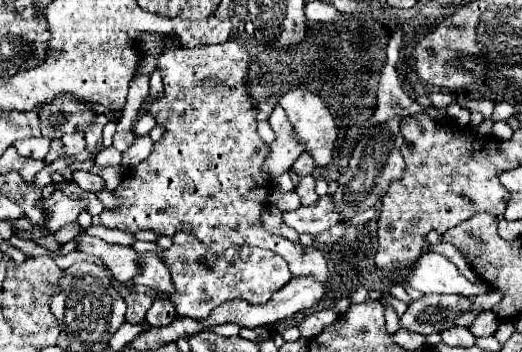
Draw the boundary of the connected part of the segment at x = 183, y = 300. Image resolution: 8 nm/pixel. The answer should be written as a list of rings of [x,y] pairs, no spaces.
[[[179,232],[173,236],[173,246],[165,250],[165,266],[173,278],[173,292],[169,300],[175,304],[175,310],[183,318],[203,320],[211,316],[215,306],[223,302],[243,298],[251,304],[267,302],[279,286],[285,286],[291,280],[287,262],[279,254],[265,248],[251,246],[233,246],[223,256],[211,254],[203,244],[199,244],[191,234]]]

